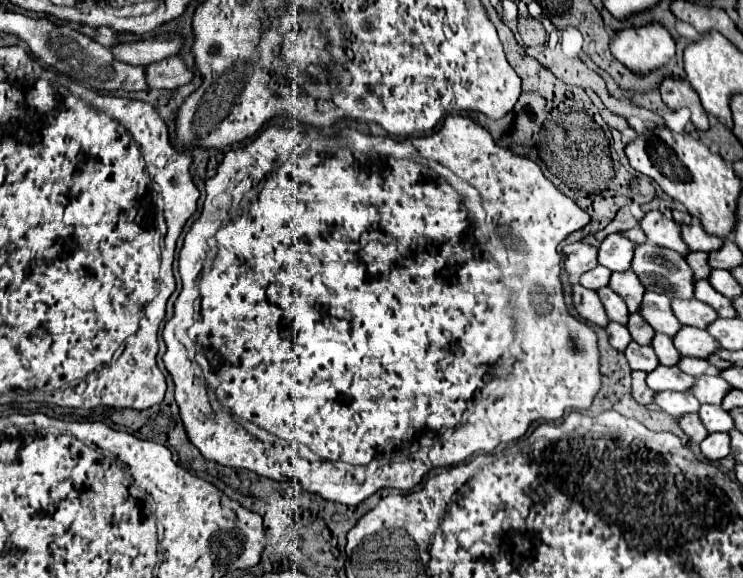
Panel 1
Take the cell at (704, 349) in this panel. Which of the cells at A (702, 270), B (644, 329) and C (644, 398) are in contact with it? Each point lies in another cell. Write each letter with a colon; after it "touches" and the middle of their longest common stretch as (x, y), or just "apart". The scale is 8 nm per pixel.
A: apart
B: apart
C: apart

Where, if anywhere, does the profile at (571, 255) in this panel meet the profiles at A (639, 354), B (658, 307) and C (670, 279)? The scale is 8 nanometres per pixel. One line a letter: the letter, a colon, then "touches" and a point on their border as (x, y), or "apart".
A: apart
B: apart
C: apart

